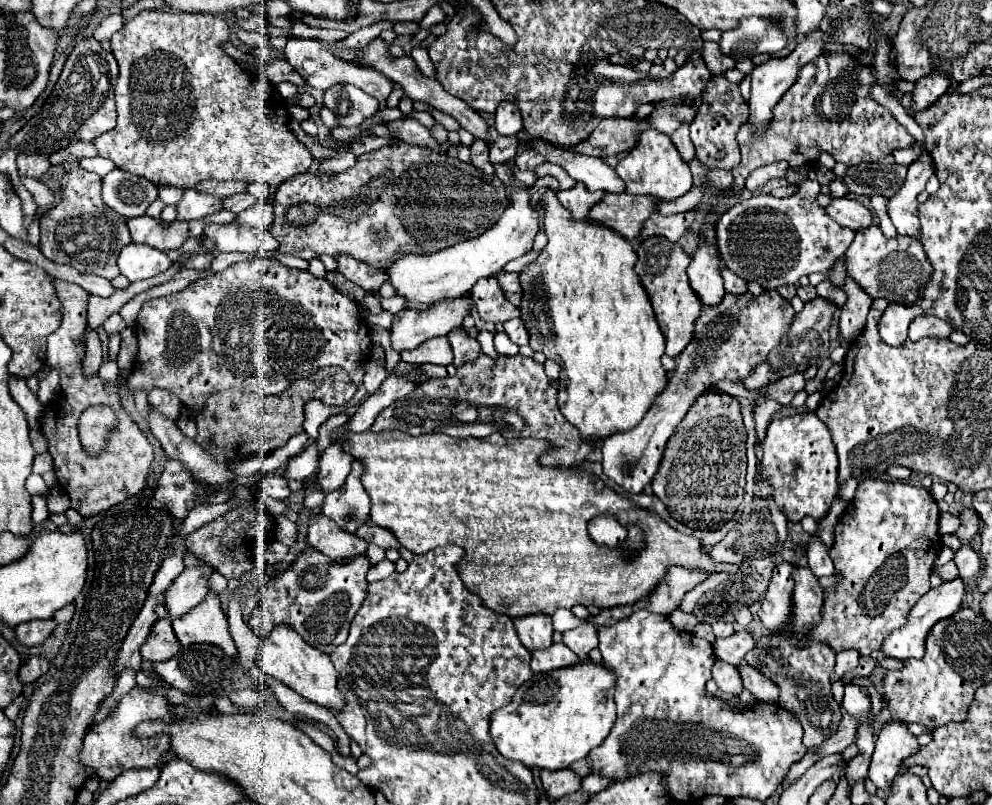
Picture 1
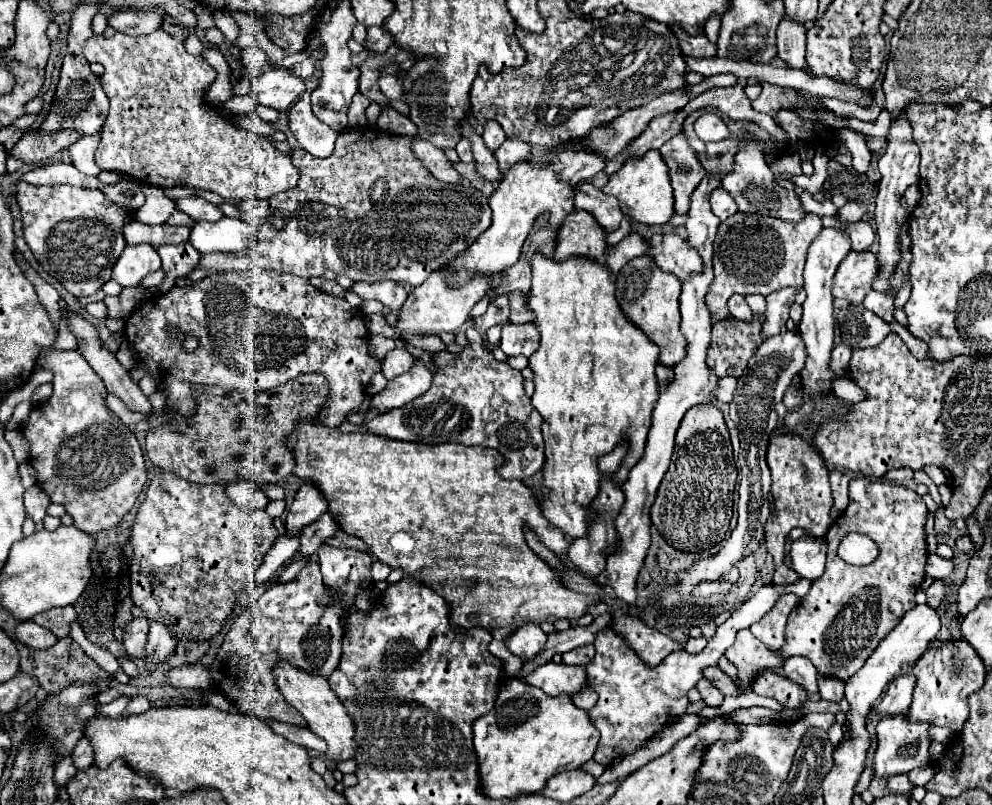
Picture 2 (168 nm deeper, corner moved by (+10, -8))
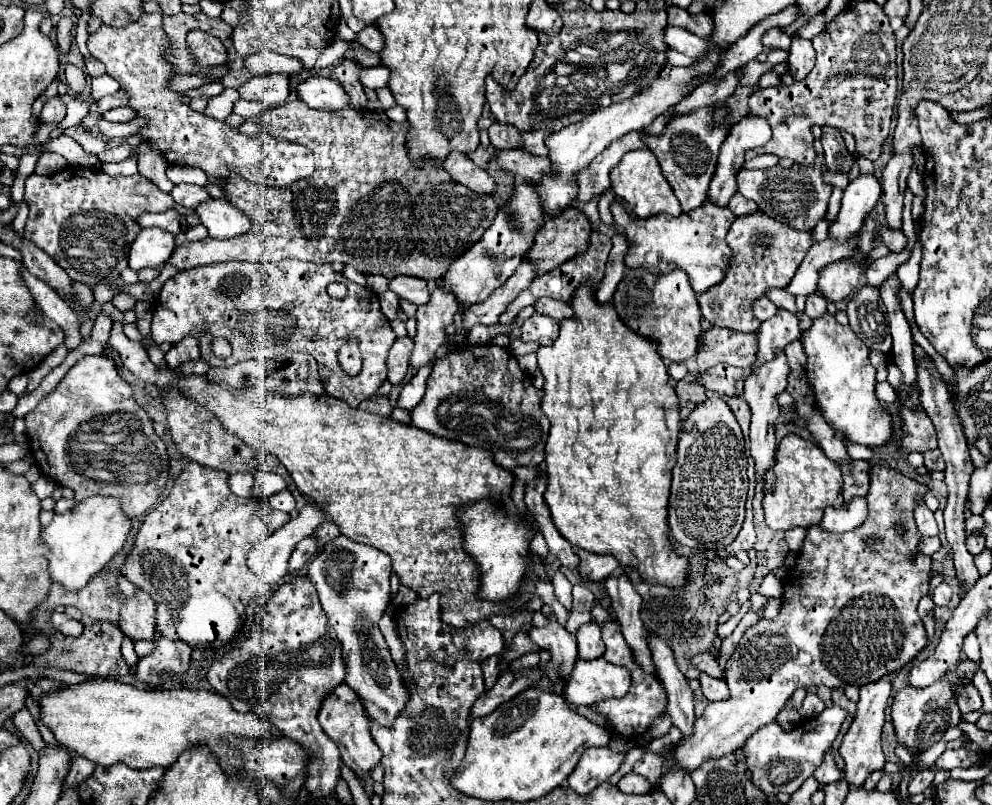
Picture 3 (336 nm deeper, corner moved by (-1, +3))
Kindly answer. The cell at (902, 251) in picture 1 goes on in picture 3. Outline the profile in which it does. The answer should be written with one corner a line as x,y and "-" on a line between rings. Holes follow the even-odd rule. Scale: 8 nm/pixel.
847,257
847,261
829,263
821,271
817,289
821,289
823,295
835,303
843,301
857,289
865,267
867,267
867,259
853,261
853,257

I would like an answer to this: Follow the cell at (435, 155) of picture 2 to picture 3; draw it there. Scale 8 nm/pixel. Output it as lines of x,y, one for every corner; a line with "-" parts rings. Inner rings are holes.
449,153
449,157
445,157
443,169
453,177
453,181
465,185
473,193
493,193
493,177
485,169
481,171
477,165
473,165
465,153

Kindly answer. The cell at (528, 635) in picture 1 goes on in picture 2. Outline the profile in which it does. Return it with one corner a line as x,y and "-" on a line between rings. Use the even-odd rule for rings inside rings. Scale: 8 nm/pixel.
526,624
526,628
518,628
506,638
506,646
512,654
520,656
522,660
532,660
546,644
548,636
536,624

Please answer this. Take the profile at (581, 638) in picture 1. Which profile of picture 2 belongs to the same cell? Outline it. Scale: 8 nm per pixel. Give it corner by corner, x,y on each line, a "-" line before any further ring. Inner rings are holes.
592,644
574,648
574,650
566,652
566,654
562,654
562,662
564,664
580,664
580,666
586,666
592,658
594,658
594,646

